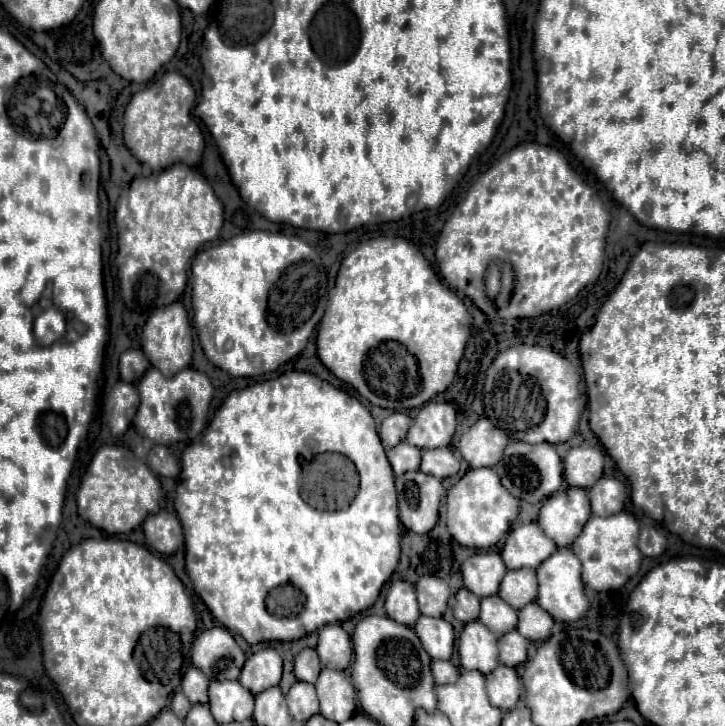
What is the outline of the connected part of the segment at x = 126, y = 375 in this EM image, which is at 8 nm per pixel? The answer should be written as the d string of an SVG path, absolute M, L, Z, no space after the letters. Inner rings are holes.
M126 350L120 356L120 378L124 382L136 384L142 378L142 374L146 372L148 366L150 364L148 364L148 360L146 360L142 350Z

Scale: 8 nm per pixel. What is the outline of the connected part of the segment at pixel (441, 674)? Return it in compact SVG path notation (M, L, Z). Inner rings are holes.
M434 660L432 662L432 674L436 684L450 684L458 680L458 668L454 668L450 662L442 662L442 660Z

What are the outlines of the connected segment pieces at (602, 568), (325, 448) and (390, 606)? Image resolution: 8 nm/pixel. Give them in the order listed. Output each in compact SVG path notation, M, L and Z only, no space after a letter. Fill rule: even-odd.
M618 512L616 516L590 516L584 532L570 546L572 552L582 562L584 584L596 592L608 592L624 586L628 578L632 578L642 562L642 554L638 550L638 522L628 512Z
M286 372L276 378L248 386L244 390L236 390L224 400L224 404L216 410L204 436L198 442L188 444L186 450L182 452L182 471L178 478L174 508L176 508L178 519L182 522L186 572L194 582L194 590L204 600L204 604L210 608L210 612L222 624L226 624L226 628L240 634L248 644L258 644L258 642L266 642L266 640L280 640L280 642L298 640L298 638L306 636L308 632L312 634L314 630L322 628L324 624L336 624L336 622L344 622L344 620L356 616L358 612L370 608L376 602L384 582L392 576L392 572L398 566L398 558L400 558L400 532L402 530L400 530L400 520L398 520L394 472L384 454L372 414L356 398L348 396L346 392L342 392L342 389L330 386L328 382L324 382L318 376L308 372ZM198 446L212 446L212 452L200 454ZM226 446L230 448L230 460L226 456L222 458L222 454L220 454L222 450L218 450L218 448L226 448ZM304 450L310 450L312 454L330 452L328 454L328 496L302 496L300 498L298 458L300 460L314 458L312 454L302 454Z
M404 580L392 582L386 594L386 612L392 620L406 624L406 626L414 626L416 620L420 618L414 586Z

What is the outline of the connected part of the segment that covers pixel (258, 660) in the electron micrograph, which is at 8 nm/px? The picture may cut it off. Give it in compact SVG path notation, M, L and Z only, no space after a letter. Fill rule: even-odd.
M264 648L252 654L240 674L240 684L252 694L260 694L266 688L278 686L282 678L282 658L274 648Z

